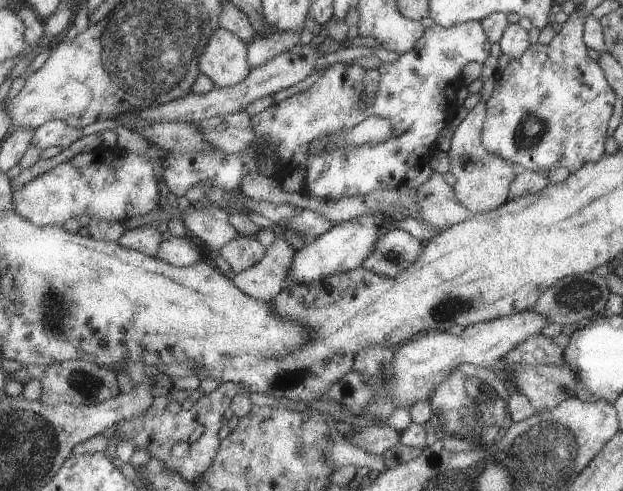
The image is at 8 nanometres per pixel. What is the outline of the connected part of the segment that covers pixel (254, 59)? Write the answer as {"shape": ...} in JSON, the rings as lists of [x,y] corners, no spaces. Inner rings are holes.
{"shape":[[[276,32],[266,35],[265,38],[255,39],[248,43],[248,62],[254,68],[273,56],[280,54],[282,50],[288,50],[299,42],[300,32],[284,32],[284,36],[279,36]]]}

